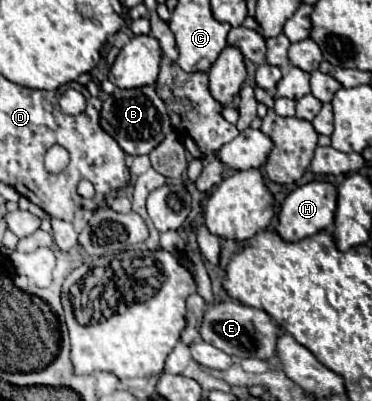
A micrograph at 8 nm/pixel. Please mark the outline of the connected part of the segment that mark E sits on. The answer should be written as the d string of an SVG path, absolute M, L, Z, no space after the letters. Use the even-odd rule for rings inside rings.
M214 303L204 309L204 319L200 323L200 337L206 343L216 343L218 349L232 357L256 357L272 359L276 355L276 335L278 327L270 315L262 309L254 309L242 303Z

